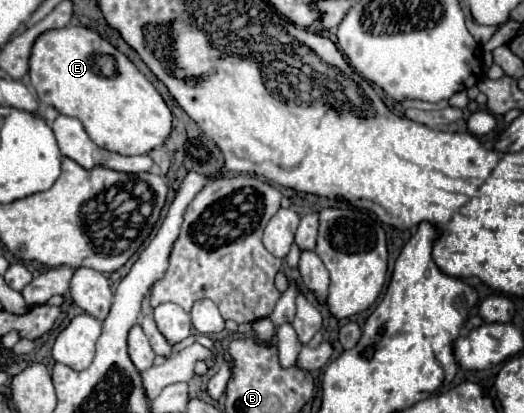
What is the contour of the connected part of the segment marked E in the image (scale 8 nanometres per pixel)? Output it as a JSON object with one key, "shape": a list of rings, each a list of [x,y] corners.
{"shape":[[[80,25],[62,29],[50,29],[36,37],[30,53],[30,83],[42,103],[52,105],[58,113],[78,117],[88,137],[102,149],[122,155],[142,155],[154,147],[164,145],[164,139],[172,129],[172,113],[156,87],[136,69],[136,65],[118,51],[110,41],[100,37],[96,31]]]}

